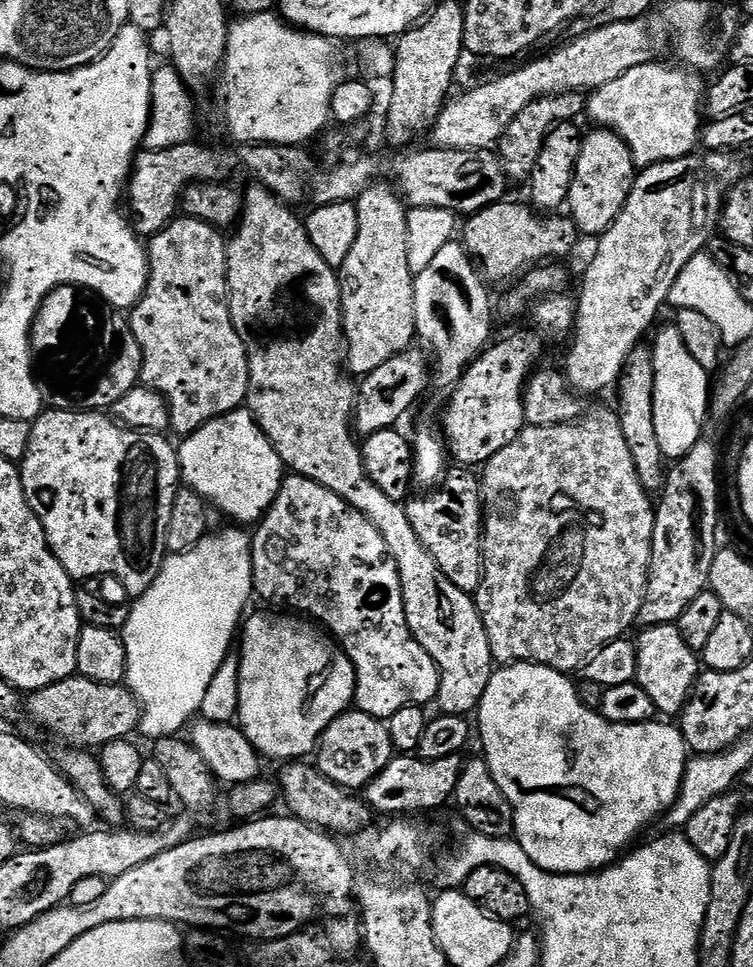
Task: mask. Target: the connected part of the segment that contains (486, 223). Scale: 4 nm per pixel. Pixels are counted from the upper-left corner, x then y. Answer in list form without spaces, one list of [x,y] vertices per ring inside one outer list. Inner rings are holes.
[[[501,202],[483,208],[481,212],[471,213],[468,220],[462,224],[462,243],[469,256],[472,257],[477,269],[485,281],[500,284],[503,280],[515,281],[525,270],[539,266],[545,262],[556,262],[560,256],[568,256],[576,248],[576,243],[582,240],[582,234],[577,230],[576,223],[568,214],[541,214],[535,207],[524,204],[508,204]]]

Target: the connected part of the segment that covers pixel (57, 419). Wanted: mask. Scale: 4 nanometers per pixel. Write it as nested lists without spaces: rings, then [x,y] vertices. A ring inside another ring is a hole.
[[[45,410],[36,417],[30,446],[18,464],[22,486],[30,510],[34,510],[46,530],[48,545],[73,581],[88,582],[91,576],[113,576],[132,598],[139,598],[158,578],[168,552],[166,534],[174,498],[182,487],[178,448],[168,438],[158,432],[126,428],[103,411]]]

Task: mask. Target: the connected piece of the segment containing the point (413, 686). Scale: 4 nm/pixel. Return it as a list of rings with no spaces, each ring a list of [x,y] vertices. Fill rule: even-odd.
[[[288,474],[285,475],[283,482],[280,484],[276,501],[268,509],[268,515],[255,525],[251,537],[252,587],[255,595],[257,597],[261,596],[268,603],[265,605],[271,606],[273,609],[295,610],[297,613],[319,622],[335,637],[340,647],[344,649],[344,652],[350,658],[350,662],[356,671],[356,698],[354,704],[359,711],[370,714],[375,720],[387,722],[394,714],[398,714],[398,710],[413,706],[428,706],[428,703],[431,705],[435,701],[436,695],[438,694],[438,686],[440,685],[440,671],[436,663],[430,658],[430,654],[426,654],[426,650],[422,650],[420,643],[410,634],[408,623],[406,622],[404,599],[402,598],[400,571],[394,562],[394,558],[388,553],[388,546],[382,538],[382,534],[364,515],[350,507],[342,498],[338,498],[338,494],[334,494],[330,490],[318,486],[318,482],[314,482],[305,476]]]

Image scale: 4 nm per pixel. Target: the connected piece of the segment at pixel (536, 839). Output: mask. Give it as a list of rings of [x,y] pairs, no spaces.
[[[510,664],[507,666],[500,666],[493,671],[490,682],[486,686],[486,694],[482,694],[482,702],[478,709],[478,717],[480,716],[480,728],[478,724],[478,740],[484,743],[484,752],[482,752],[483,759],[488,761],[490,766],[490,774],[494,774],[494,782],[498,782],[498,786],[502,786],[502,794],[506,794],[506,798],[510,802],[510,806],[514,810],[514,822],[516,823],[516,831],[514,833],[514,839],[522,846],[522,850],[526,850],[526,854],[530,854],[530,858],[537,864],[542,870],[553,874],[587,874],[593,870],[599,870],[601,868],[607,868],[616,863],[618,857],[629,847],[628,843],[643,830],[647,824],[652,824],[656,819],[663,817],[671,808],[672,804],[676,801],[676,795],[680,793],[680,787],[682,786],[682,778],[684,777],[684,771],[688,765],[690,759],[690,749],[686,741],[684,741],[684,735],[680,732],[679,727],[670,725],[668,722],[660,722],[664,724],[656,724],[657,722],[649,722],[647,724],[611,724],[606,717],[601,716],[599,712],[590,710],[586,706],[582,706],[580,701],[580,695],[576,693],[576,684],[573,683],[565,673],[554,670],[553,668],[547,668],[541,664]]]

